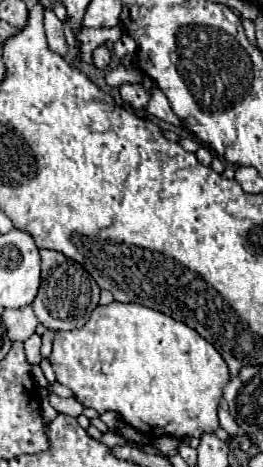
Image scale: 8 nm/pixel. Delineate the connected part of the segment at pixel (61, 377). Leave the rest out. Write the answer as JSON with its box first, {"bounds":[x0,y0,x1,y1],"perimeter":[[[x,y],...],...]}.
{"bounds":[49,301,229,439],"perimeter":[[[117,301],[109,305],[97,305],[83,327],[55,333],[49,361],[57,381],[69,387],[83,407],[97,409],[99,413],[113,411],[143,435],[153,435],[151,439],[159,435],[175,439],[201,437],[201,433],[213,433],[219,429],[217,405],[221,401],[223,387],[229,381],[227,363],[195,329],[159,311],[137,303]]]}

